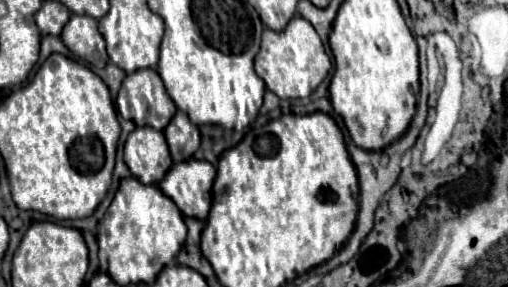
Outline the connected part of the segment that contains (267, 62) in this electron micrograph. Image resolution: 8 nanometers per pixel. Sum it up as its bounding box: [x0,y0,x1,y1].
[255,16,331,98]

